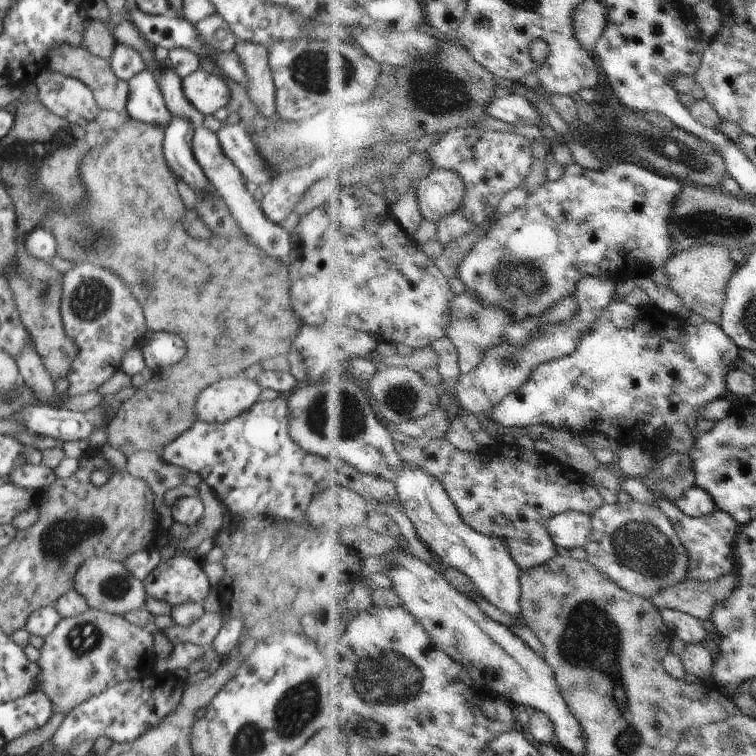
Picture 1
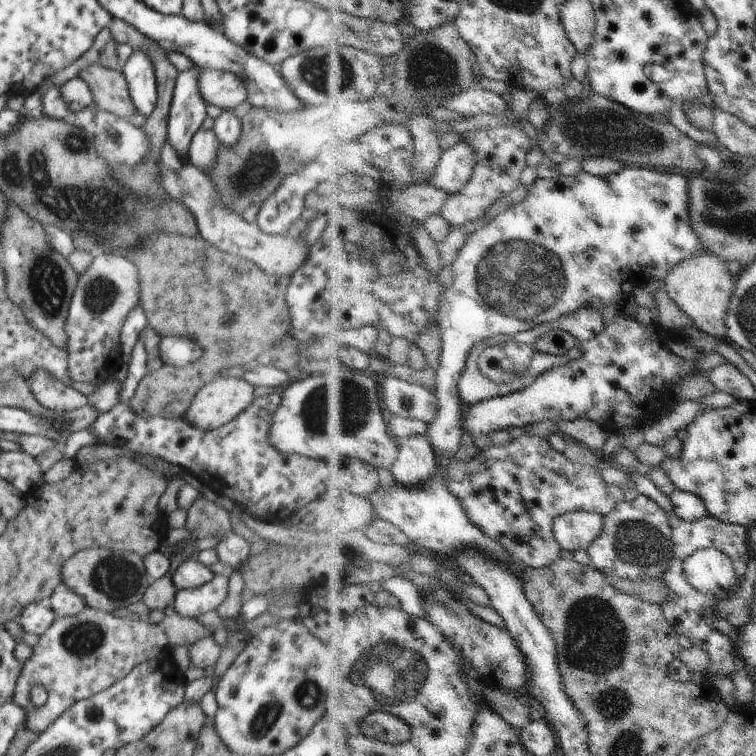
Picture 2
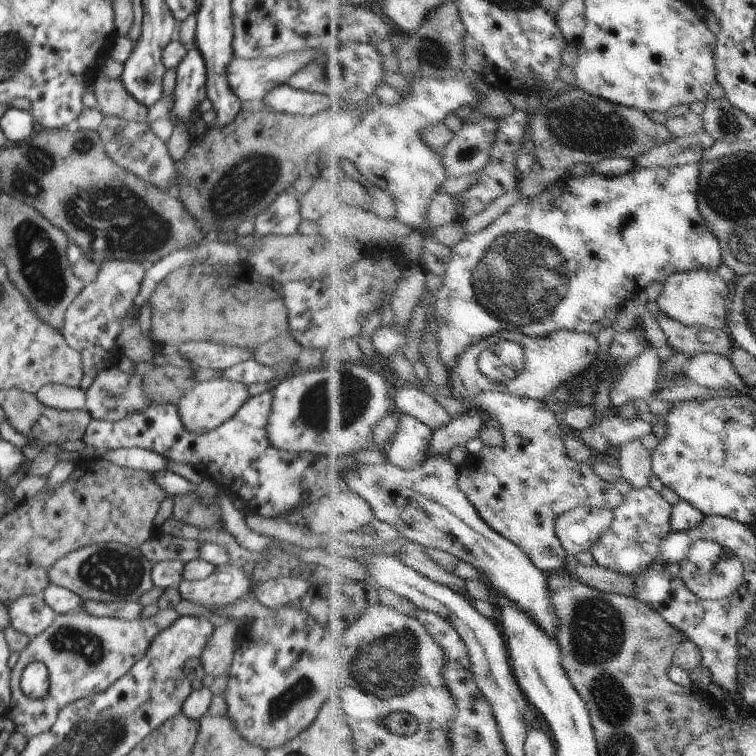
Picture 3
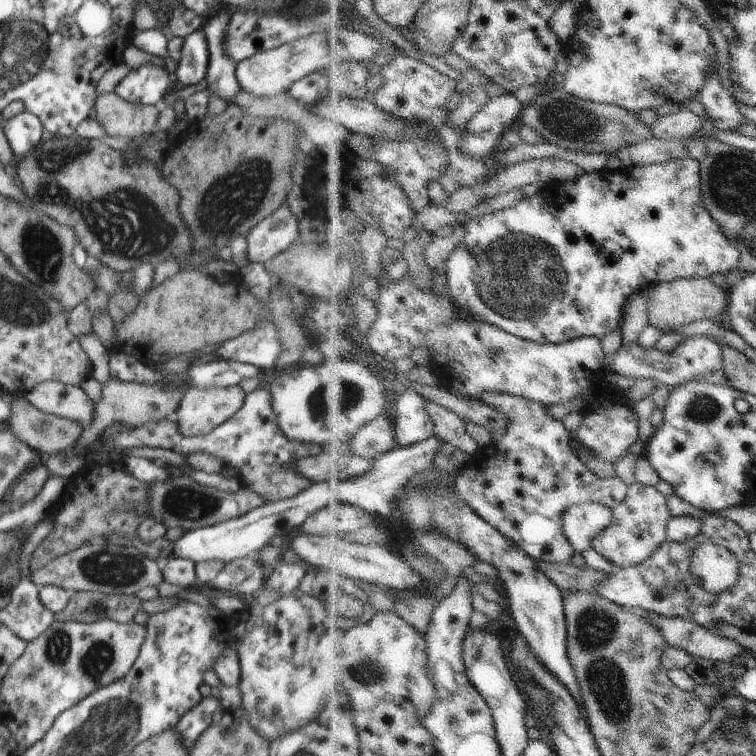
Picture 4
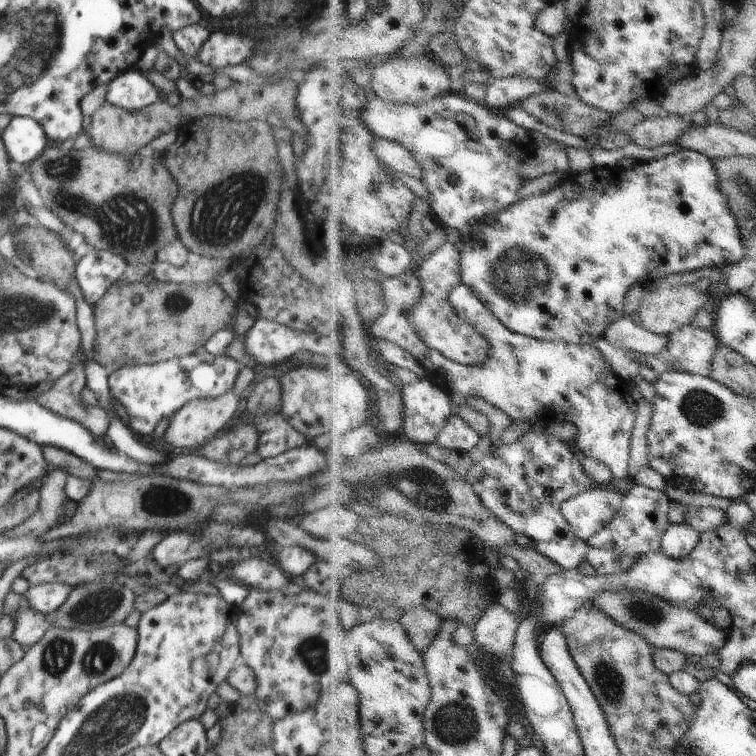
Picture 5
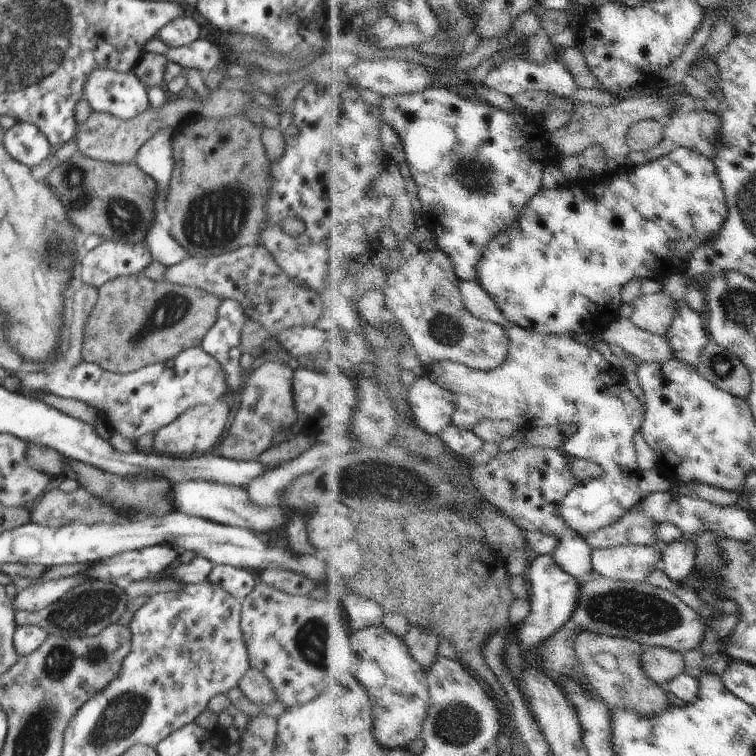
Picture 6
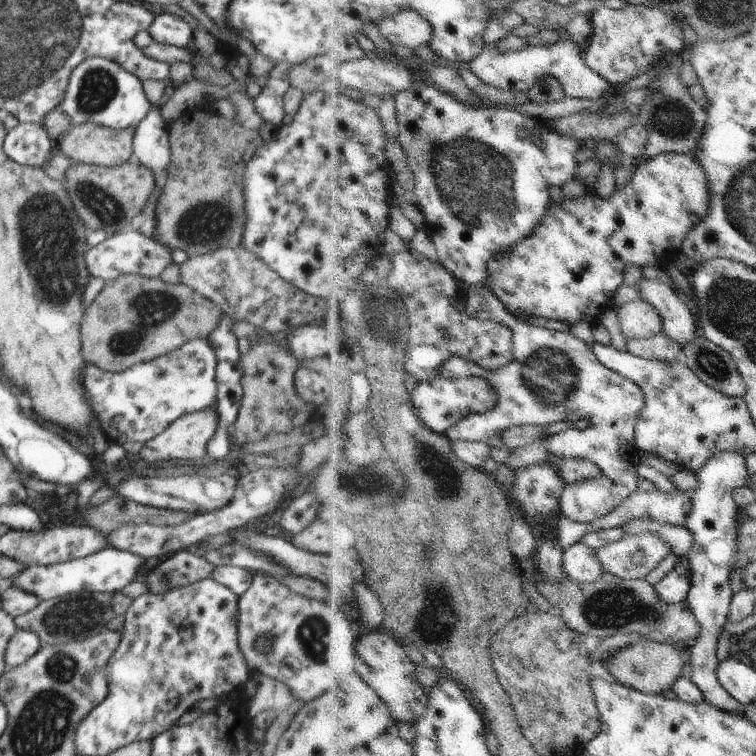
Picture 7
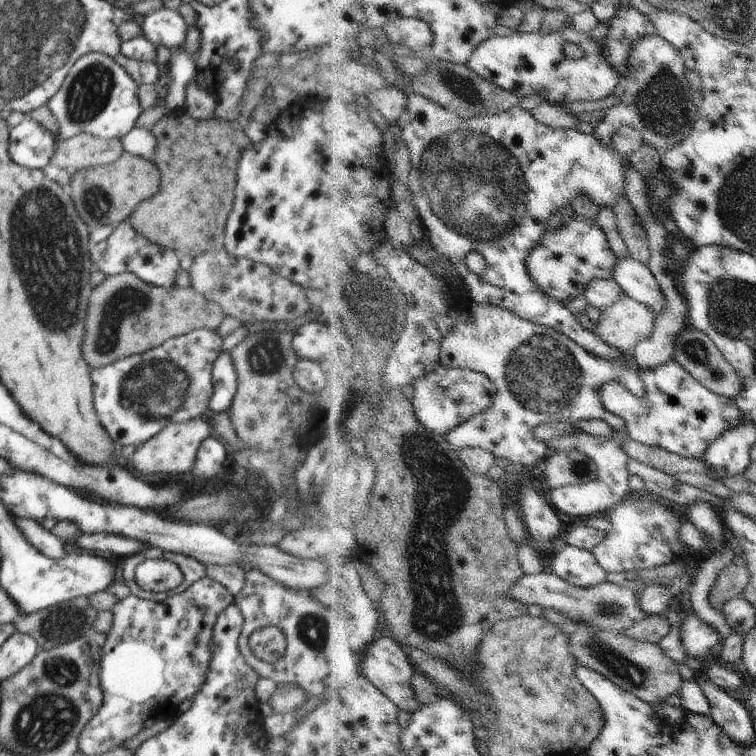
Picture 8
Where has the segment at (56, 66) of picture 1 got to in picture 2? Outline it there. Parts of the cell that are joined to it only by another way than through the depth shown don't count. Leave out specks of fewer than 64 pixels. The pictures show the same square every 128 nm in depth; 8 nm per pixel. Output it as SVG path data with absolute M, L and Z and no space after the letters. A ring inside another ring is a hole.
M97 62L81 69L78 77L86 81L92 92L93 102L100 110L125 119L136 112L127 80L121 71L106 68Z

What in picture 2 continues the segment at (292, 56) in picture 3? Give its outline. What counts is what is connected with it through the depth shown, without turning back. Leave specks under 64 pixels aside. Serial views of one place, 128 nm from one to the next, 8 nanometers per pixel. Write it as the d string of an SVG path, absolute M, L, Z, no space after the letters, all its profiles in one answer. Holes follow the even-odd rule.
M202 68L199 71L198 88L206 104L230 112L247 99L246 84L238 74L218 69Z

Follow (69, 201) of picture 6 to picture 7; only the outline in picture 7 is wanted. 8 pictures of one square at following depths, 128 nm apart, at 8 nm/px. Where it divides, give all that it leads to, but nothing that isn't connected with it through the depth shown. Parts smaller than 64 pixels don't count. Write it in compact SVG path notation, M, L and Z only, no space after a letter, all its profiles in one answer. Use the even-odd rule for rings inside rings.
M135 159L112 168L72 163L63 183L74 202L74 210L88 231L103 230L108 235L131 228L130 221L140 214L157 188L153 172Z

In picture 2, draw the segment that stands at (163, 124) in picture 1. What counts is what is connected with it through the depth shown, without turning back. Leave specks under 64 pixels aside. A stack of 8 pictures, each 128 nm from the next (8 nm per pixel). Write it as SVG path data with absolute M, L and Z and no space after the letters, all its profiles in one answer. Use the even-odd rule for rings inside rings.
M148 50L132 51L132 56L120 70L124 74L136 112L144 116L152 114L157 105L158 89L156 72Z

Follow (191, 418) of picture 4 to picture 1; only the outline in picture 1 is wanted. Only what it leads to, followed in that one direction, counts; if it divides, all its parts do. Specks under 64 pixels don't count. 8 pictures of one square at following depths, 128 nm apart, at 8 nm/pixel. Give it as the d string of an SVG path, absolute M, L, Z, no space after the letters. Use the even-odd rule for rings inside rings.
M246 376L224 378L203 388L196 401L196 416L202 422L226 422L250 410L262 388Z

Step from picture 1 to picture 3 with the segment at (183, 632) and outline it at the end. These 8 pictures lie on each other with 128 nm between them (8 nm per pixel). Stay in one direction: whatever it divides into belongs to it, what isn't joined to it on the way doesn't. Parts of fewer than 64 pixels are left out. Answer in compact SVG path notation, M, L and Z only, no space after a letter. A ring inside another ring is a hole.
M175 608L160 609L150 618L138 617L131 620L98 617L84 610L57 615L44 632L31 638L28 646L19 652L19 659L11 669L11 700L5 714L14 722L15 732L25 734L29 740L50 730L58 713L67 704L104 692L146 656L154 638L162 630L170 628L178 617ZM34 661L44 664L49 674L48 694L38 700L24 695L19 685L22 671Z

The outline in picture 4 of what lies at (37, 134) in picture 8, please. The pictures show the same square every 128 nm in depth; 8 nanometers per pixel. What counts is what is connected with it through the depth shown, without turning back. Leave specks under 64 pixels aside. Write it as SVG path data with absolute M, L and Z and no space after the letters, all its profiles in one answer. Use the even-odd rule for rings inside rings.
M26 110L2 122L2 126L6 140L18 159L24 158L38 142L47 137L40 120Z

